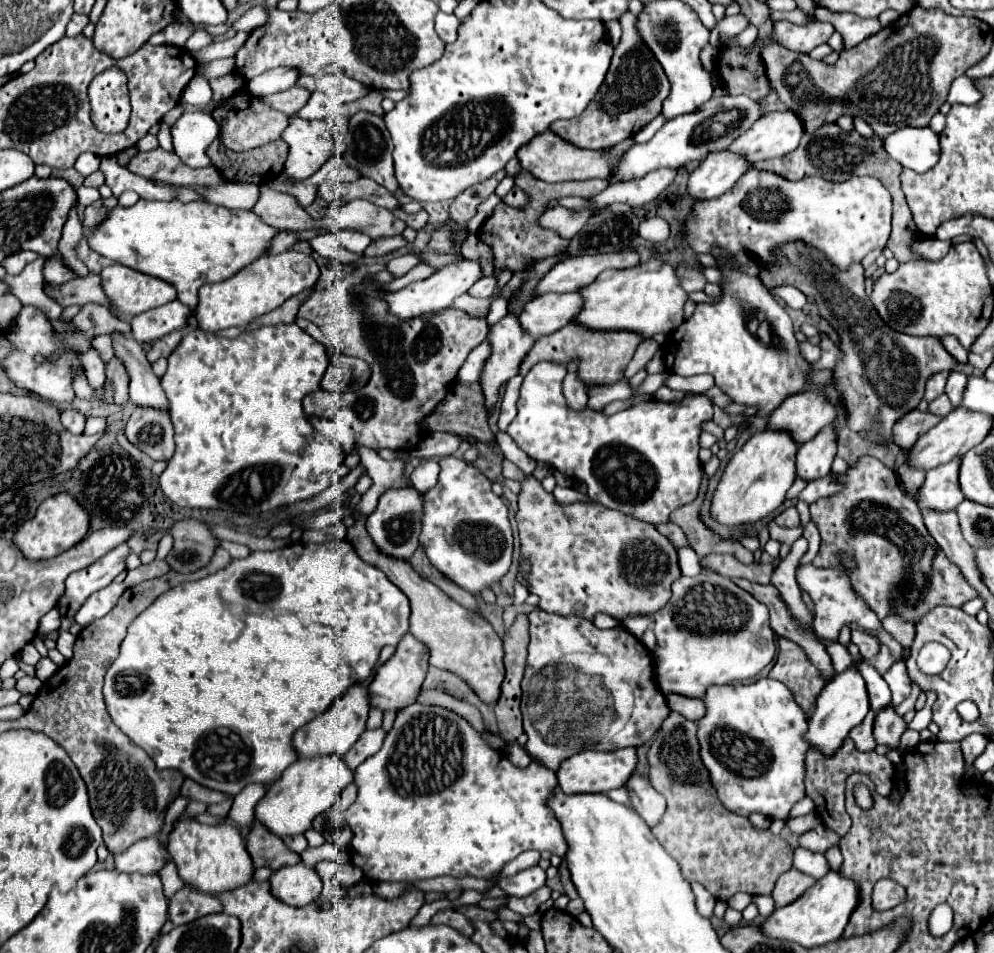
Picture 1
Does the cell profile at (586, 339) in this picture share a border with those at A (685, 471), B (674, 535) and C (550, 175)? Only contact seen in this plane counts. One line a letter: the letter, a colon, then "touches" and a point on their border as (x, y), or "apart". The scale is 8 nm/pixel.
A: touches (545, 360)
B: apart
C: apart

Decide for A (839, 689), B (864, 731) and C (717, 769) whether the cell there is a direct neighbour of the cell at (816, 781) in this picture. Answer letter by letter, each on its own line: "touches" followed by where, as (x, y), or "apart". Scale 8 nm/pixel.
A: touches (828, 756)
B: touches (858, 748)
C: touches (804, 772)

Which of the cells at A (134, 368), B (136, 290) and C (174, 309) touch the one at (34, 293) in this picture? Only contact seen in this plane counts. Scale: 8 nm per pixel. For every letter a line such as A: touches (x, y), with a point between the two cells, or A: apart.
A: apart
B: apart
C: apart

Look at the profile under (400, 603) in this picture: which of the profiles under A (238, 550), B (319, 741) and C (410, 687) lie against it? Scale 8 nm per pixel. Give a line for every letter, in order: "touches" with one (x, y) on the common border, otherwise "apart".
A: touches (243, 557)
B: touches (320, 714)
C: touches (401, 638)

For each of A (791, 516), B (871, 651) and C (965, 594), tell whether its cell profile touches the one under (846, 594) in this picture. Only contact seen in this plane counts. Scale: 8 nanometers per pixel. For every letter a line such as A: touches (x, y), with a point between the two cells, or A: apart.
A: apart
B: touches (865, 630)
C: touches (861, 596)

